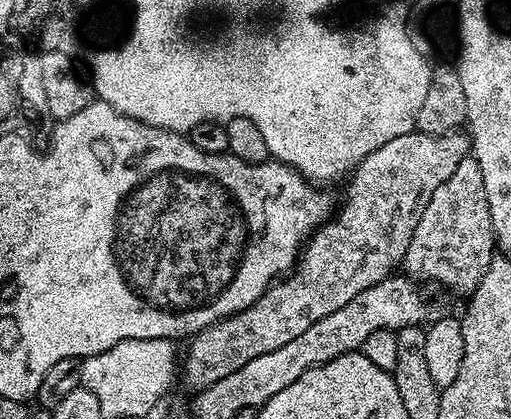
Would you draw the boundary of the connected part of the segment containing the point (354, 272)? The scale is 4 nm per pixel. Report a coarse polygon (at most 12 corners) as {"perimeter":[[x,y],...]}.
{"perimeter":[[413,132],[347,179],[298,268],[206,327],[194,392],[392,277],[469,135]]}

